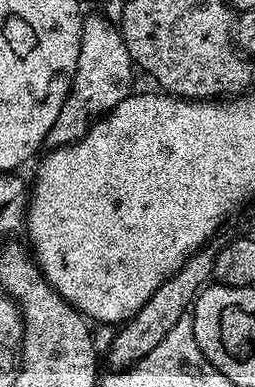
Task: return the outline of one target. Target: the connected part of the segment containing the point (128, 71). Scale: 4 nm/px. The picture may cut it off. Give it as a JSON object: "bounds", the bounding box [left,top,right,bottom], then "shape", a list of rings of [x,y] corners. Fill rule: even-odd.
{"bounds":[45,16,136,147],"shape":[[[83,16],[76,75],[70,84],[70,93],[64,99],[64,107],[60,107],[60,115],[56,115],[56,123],[52,123],[52,131],[48,131],[45,144],[57,147],[79,141],[95,121],[130,96],[134,73],[136,66],[130,59],[121,28],[115,22],[113,25],[106,17]]]}

